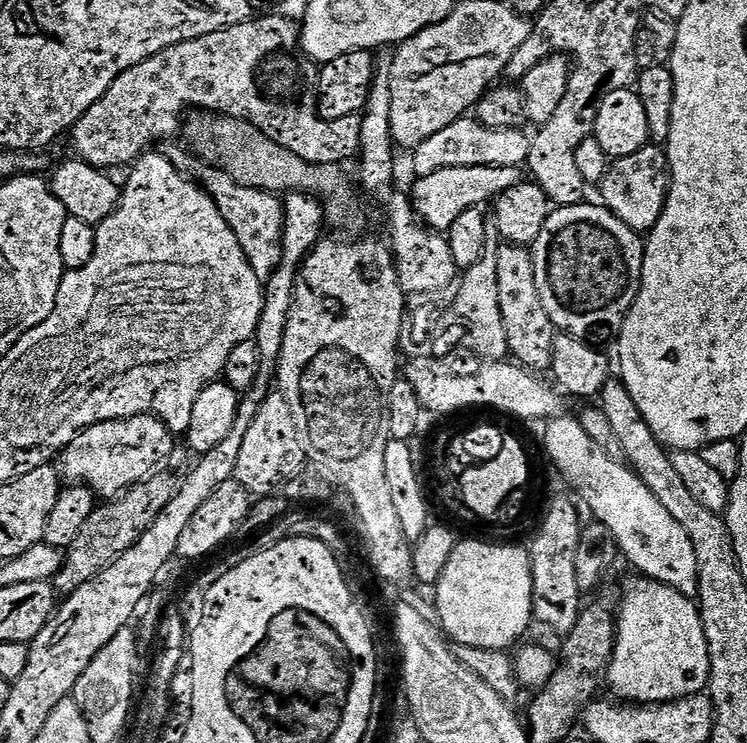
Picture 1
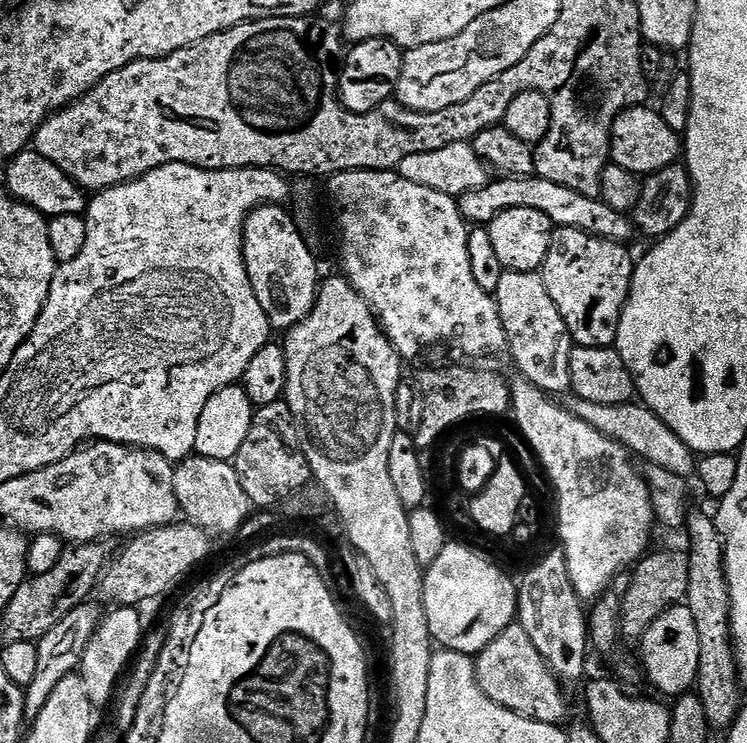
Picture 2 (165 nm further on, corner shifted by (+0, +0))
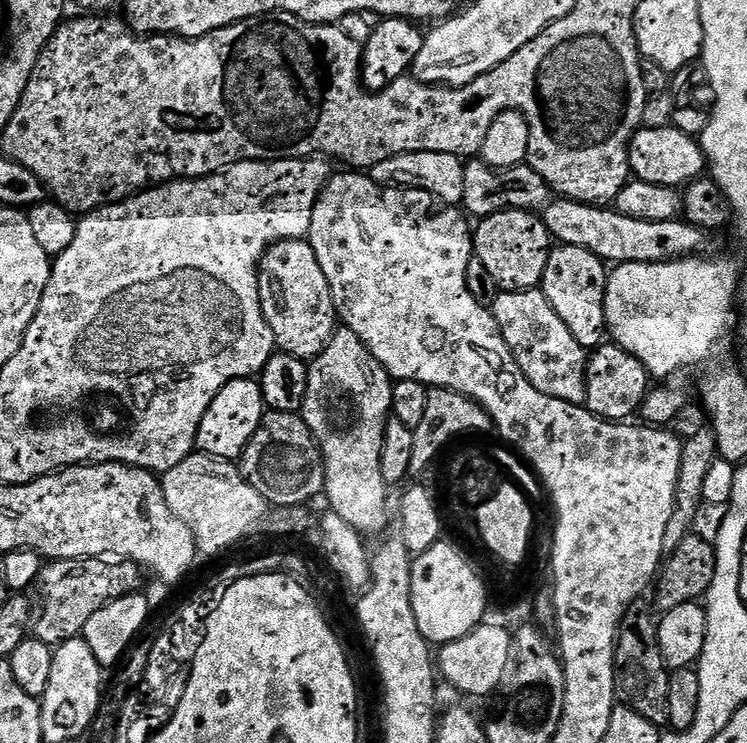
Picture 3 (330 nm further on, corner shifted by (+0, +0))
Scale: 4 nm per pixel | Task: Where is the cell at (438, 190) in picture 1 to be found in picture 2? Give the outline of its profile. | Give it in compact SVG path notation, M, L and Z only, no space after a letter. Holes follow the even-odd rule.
M500 176L489 179L486 186L478 190L470 190L458 198L460 213L472 226L487 226L492 219L506 210L542 210L546 218L556 228L573 228L589 232L591 236L628 242L634 233L634 225L627 215L618 210L610 210L606 202L595 196L578 194L578 190L570 190L566 186L558 186L558 182L550 182L537 176Z

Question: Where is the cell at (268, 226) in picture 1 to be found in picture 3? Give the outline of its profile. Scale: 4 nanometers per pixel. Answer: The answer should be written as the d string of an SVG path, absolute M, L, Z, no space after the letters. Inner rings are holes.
M307 239L280 240L271 244L260 260L258 290L262 314L274 334L277 349L311 362L330 342L338 327L336 307L330 294L330 282L314 258Z

